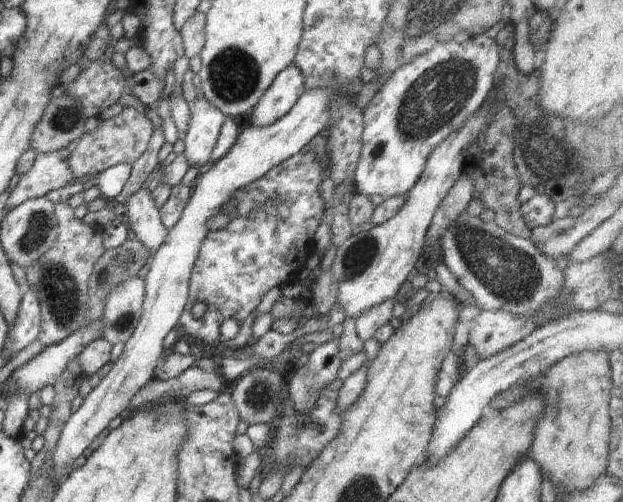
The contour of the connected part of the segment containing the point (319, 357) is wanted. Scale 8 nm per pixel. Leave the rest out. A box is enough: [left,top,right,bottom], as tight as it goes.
[287,339,341,413]

